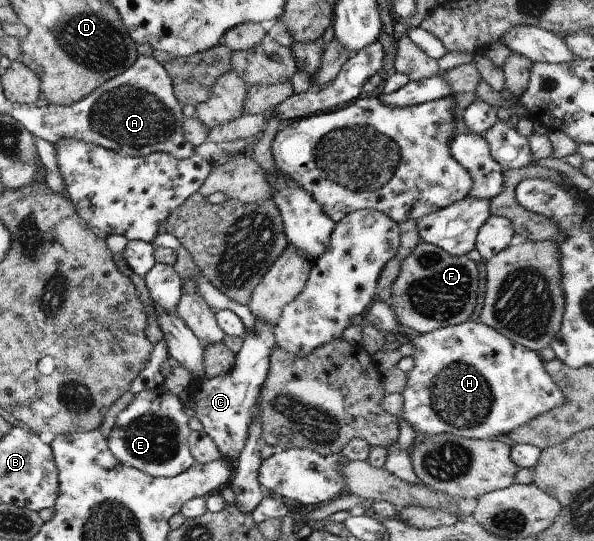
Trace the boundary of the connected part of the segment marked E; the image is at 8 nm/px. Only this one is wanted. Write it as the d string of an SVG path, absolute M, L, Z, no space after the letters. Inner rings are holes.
M164 386L138 392L115 416L114 424L104 438L105 444L121 464L136 468L149 476L167 478L178 475L194 463L187 446L189 415L190 411L178 396L168 392Z

